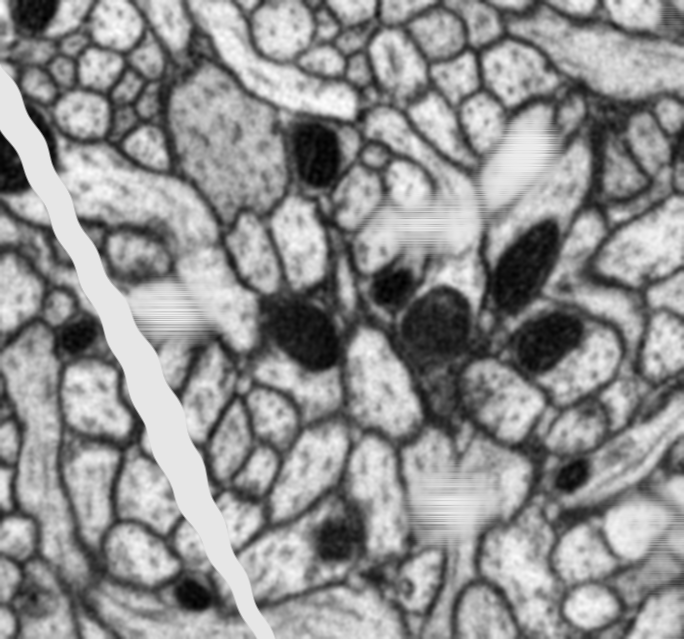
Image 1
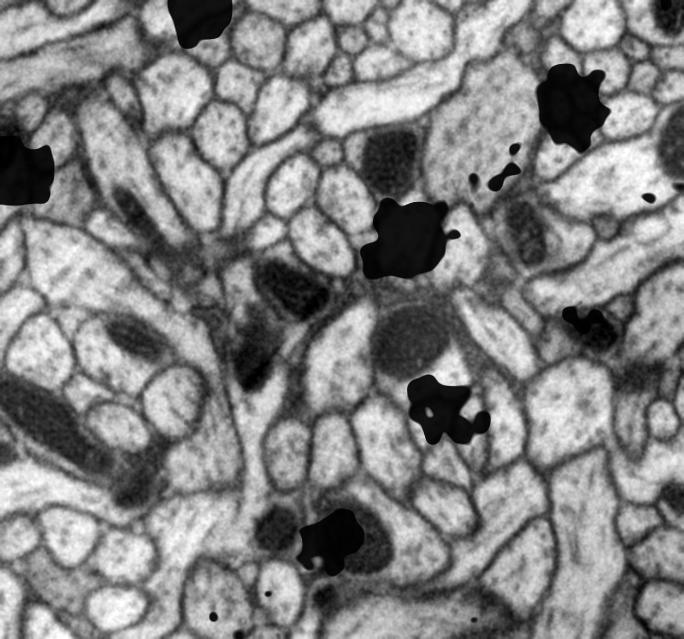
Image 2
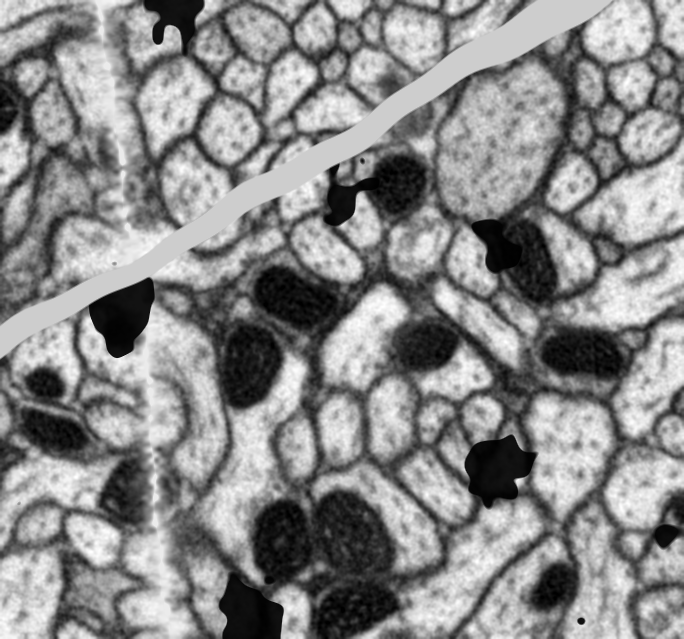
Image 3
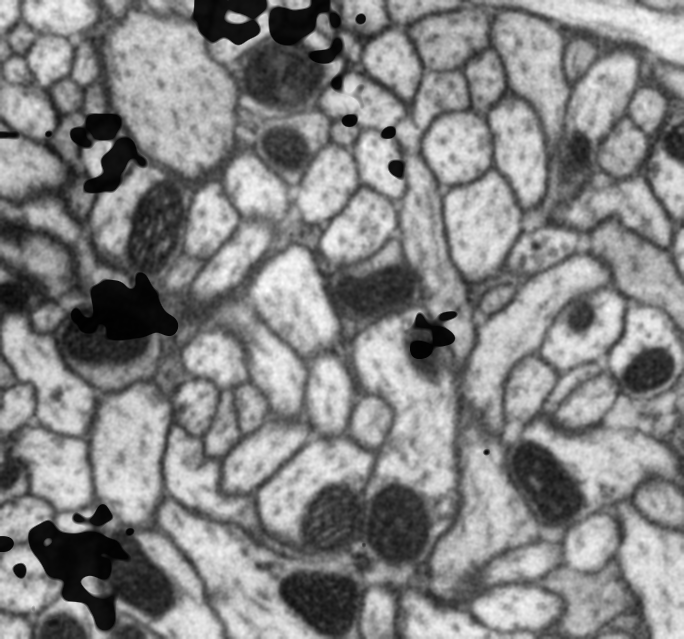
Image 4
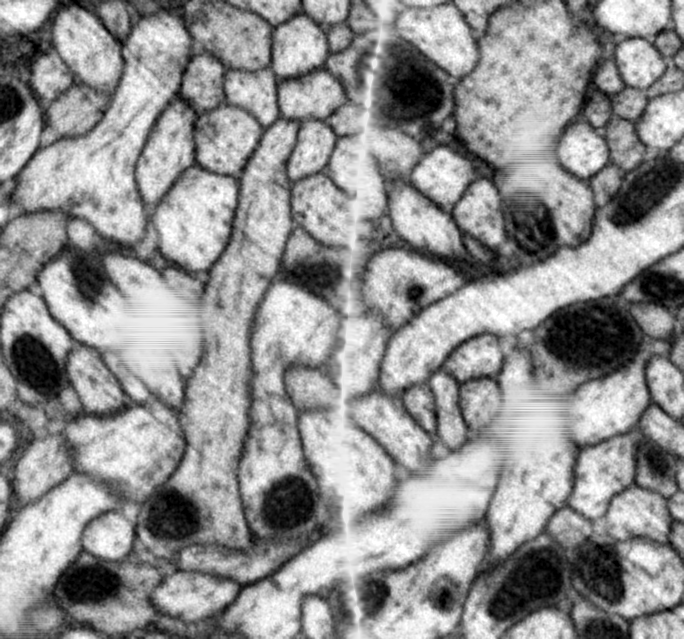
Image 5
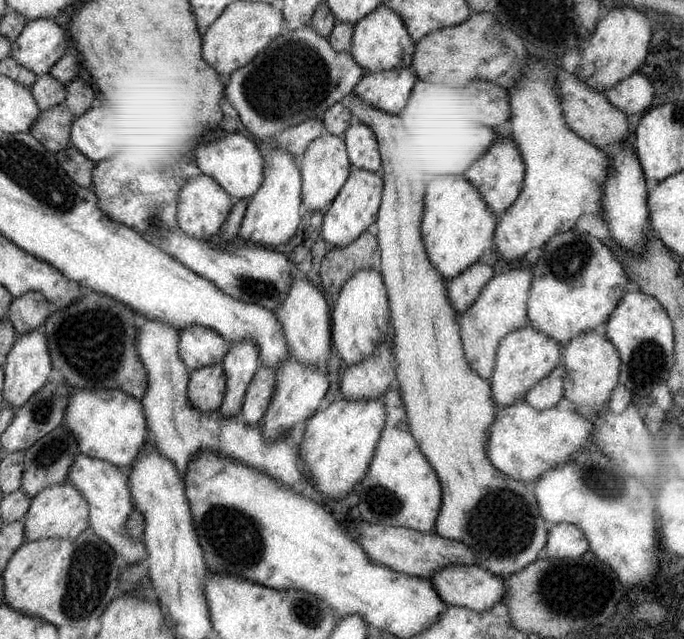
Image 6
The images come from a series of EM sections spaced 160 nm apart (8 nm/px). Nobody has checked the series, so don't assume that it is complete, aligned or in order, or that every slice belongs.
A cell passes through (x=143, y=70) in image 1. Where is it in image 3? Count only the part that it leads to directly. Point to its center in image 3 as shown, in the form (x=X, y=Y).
(x=589, y=91)

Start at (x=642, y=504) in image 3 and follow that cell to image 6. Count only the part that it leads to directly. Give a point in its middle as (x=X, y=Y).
(x=106, y=487)

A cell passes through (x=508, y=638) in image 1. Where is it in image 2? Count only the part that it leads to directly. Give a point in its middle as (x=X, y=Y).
(x=216, y=607)

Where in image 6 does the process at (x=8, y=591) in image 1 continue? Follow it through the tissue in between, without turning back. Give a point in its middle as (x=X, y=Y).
(x=61, y=512)

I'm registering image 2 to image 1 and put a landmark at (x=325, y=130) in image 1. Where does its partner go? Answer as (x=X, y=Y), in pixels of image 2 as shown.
(x=371, y=137)

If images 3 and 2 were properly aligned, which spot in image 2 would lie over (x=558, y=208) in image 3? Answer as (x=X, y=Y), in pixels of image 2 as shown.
(x=555, y=176)

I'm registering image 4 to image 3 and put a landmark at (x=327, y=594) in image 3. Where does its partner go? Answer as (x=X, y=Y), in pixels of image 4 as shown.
(x=354, y=578)

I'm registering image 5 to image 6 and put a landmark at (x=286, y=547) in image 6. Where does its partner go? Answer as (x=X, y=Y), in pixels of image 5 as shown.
(x=387, y=546)

